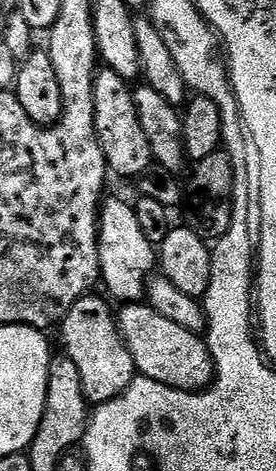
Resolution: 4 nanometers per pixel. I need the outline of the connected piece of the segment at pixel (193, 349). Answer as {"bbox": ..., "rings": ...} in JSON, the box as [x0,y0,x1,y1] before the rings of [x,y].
{"bbox":[117,302,215,391],"rings":[[[146,302],[128,303],[117,311],[117,326],[135,362],[135,370],[144,379],[152,379],[178,391],[201,391],[215,378],[215,362],[206,342],[189,329],[161,317]]]}

